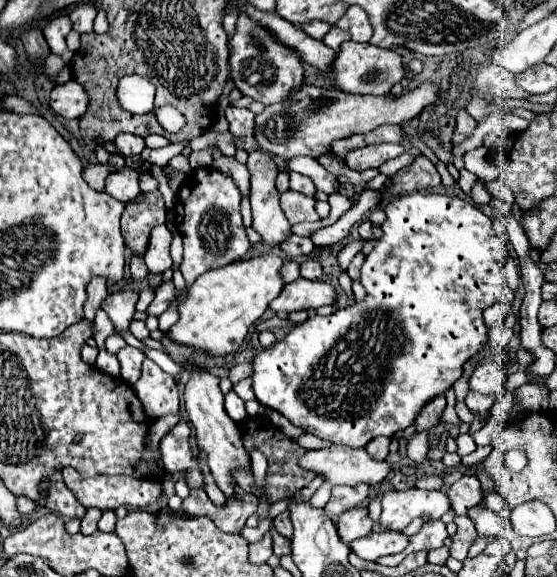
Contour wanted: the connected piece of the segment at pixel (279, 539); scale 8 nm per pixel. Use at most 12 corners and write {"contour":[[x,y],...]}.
{"contour":[[273,527],[273,553],[277,557],[291,555],[291,543]]}

